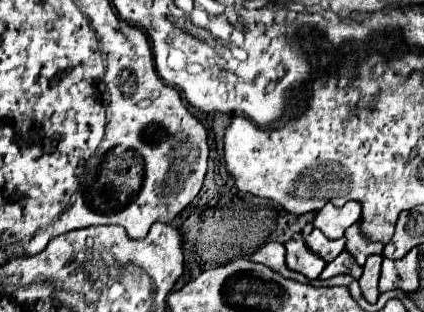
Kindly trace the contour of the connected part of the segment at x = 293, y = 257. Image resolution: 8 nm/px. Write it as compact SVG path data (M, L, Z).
M289 241L285 243L287 249L287 267L293 271L299 271L307 275L309 279L317 279L325 267L325 261L321 255L315 255L305 241Z

